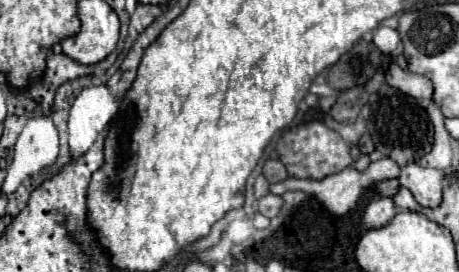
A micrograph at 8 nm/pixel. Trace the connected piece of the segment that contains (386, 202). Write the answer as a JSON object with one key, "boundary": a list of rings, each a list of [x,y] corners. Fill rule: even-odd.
{"boundary":[[[376,198],[364,210],[364,224],[366,228],[384,226],[394,218],[394,214],[396,214],[396,206],[392,198]]]}

